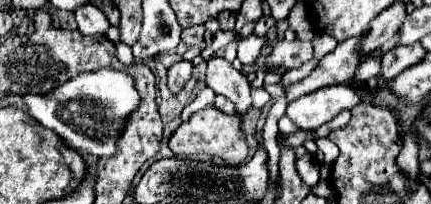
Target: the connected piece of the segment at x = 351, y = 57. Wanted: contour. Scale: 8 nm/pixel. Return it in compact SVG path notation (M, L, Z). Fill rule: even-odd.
M351 38L341 42L331 54L327 54L319 66L301 82L287 84L283 86L285 90L285 100L293 102L309 92L315 92L317 88L333 86L333 84L349 84L357 64L359 64L359 40L361 38Z

